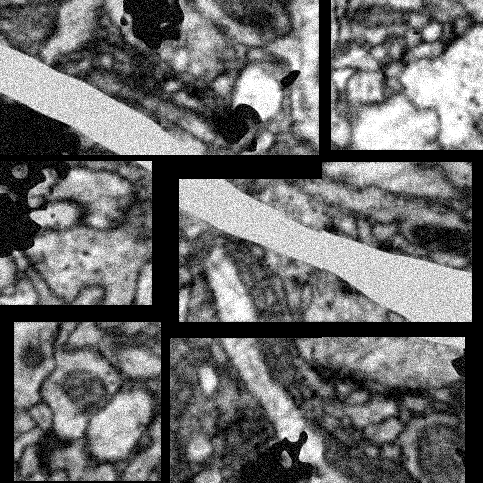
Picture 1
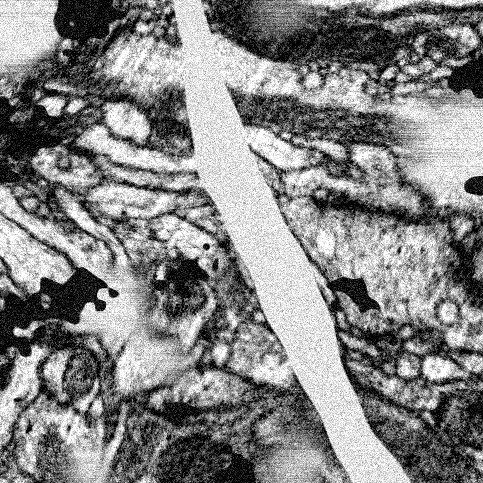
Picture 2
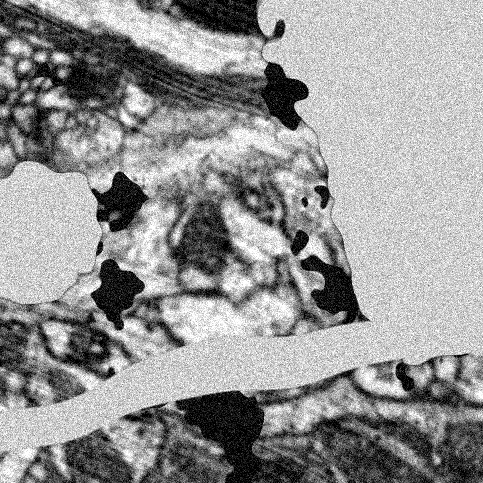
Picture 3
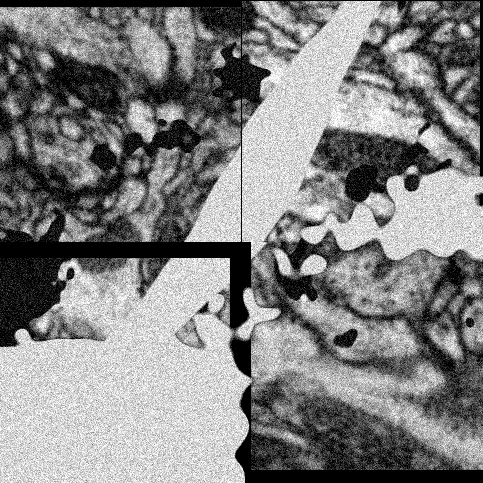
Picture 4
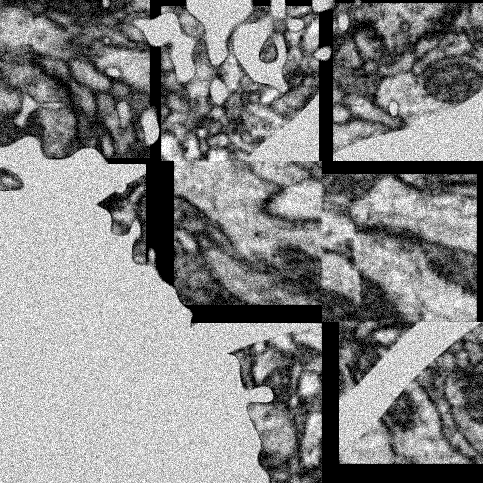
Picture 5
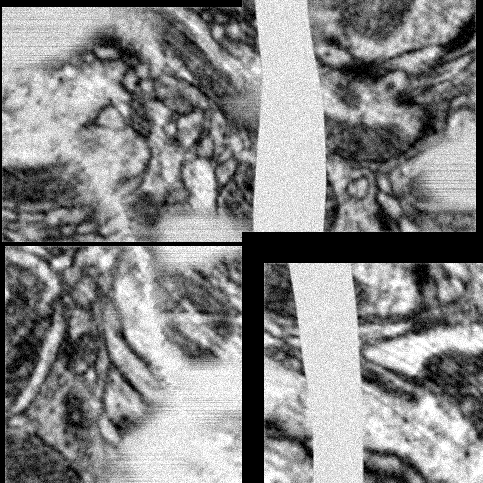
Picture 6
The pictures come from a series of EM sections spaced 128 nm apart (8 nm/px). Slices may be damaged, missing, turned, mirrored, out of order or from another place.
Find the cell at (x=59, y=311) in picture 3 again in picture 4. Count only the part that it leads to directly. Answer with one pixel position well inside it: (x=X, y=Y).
(x=282, y=338)

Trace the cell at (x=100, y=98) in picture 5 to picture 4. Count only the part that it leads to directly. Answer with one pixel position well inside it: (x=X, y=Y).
(x=481, y=322)

